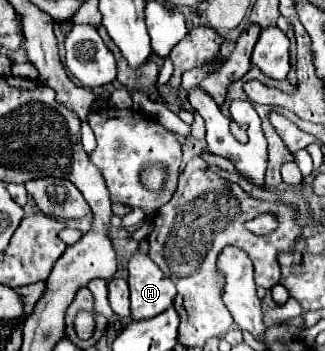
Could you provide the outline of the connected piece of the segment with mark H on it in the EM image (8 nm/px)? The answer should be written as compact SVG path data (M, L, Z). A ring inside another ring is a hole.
M136 252L128 264L130 314L134 320L154 318L174 304L176 288L162 270L144 254Z

